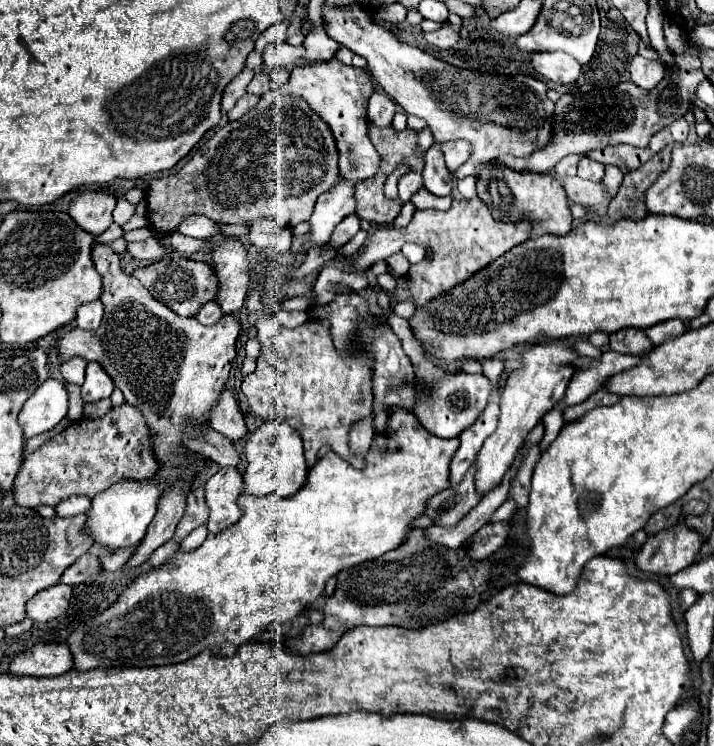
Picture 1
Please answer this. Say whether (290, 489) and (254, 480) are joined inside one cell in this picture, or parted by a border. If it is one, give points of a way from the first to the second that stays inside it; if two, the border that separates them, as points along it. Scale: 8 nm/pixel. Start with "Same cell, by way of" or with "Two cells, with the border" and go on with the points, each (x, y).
Same cell, by way of (289, 488), (275, 483)

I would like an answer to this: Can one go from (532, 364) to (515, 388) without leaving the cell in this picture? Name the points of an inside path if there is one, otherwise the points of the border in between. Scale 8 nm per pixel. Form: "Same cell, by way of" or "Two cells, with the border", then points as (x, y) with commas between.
Same cell, by way of (526, 376)

